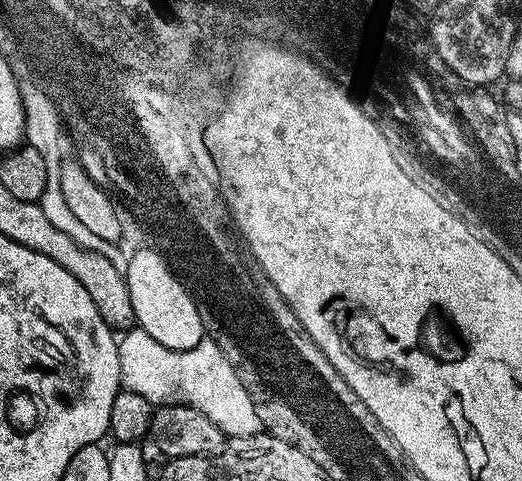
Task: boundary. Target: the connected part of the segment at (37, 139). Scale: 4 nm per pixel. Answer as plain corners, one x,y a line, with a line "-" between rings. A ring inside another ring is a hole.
21,82
19,88
25,110
25,143
30,148
39,151
44,158
44,166
48,166
48,183
44,186
44,194
40,201
44,215
48,217
48,222
52,222
52,226
56,226
56,230
64,230
64,234
73,238
80,247
90,248
93,252
102,252
104,241
97,234
92,234
92,230
88,230
88,226
81,224
80,218
76,218
76,214
72,214
72,209
68,207
68,202
64,199
64,189
60,186
60,170
64,163
60,144
60,138
64,136
62,123
59,118
56,118
54,108
48,104
48,100
36,88
30,88
30,86
26,88

